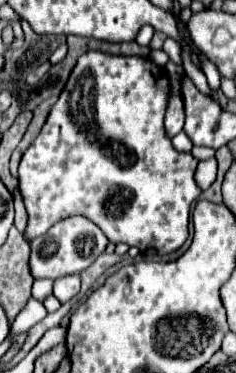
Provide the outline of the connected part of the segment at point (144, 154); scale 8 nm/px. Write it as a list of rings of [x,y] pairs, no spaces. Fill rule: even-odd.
[[[87,51],[87,53],[83,53],[77,59],[77,63],[75,63],[75,67],[73,67],[73,71],[71,71],[71,75],[67,79],[67,85],[65,85],[65,89],[59,95],[59,101],[53,105],[53,109],[51,109],[41,133],[31,143],[31,147],[23,153],[23,159],[19,163],[19,191],[23,195],[25,209],[27,209],[27,215],[29,215],[27,227],[23,231],[23,237],[27,241],[37,239],[51,225],[55,225],[61,219],[67,219],[67,217],[73,217],[73,215],[81,215],[81,217],[89,219],[91,223],[95,223],[105,233],[105,237],[111,243],[127,243],[127,245],[137,247],[143,253],[153,249],[159,255],[167,255],[167,253],[173,253],[175,249],[179,249],[185,243],[187,225],[189,225],[189,207],[201,193],[201,189],[197,187],[197,183],[193,179],[193,173],[195,173],[195,167],[197,167],[199,161],[191,153],[175,151],[171,141],[165,137],[163,115],[165,115],[165,107],[167,107],[167,91],[169,91],[169,77],[167,77],[165,67],[155,65],[147,57],[109,55],[109,53],[103,53],[103,51]]]

